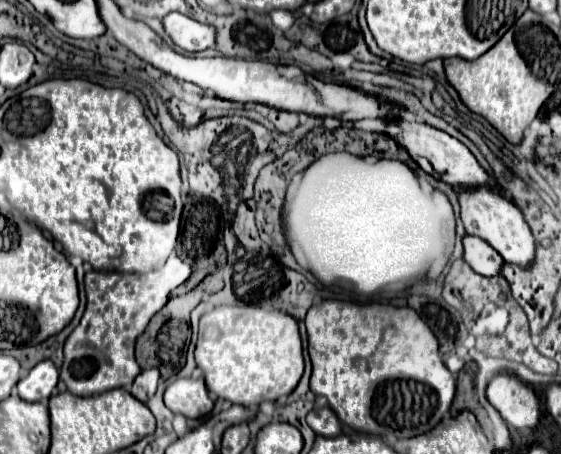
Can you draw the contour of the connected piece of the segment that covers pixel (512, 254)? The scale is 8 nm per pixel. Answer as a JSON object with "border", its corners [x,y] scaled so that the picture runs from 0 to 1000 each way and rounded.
{"border":[[[845,414],[841,423],[820,423],[813,419],[816,441],[820,441],[820,476],[827,489],[827,502],[838,520],[852,520],[863,533],[870,533],[906,581],[927,586],[927,590],[945,590],[955,568],[955,537],[952,537],[952,515],[934,485],[934,471],[898,441],[888,423],[888,414]]]}

